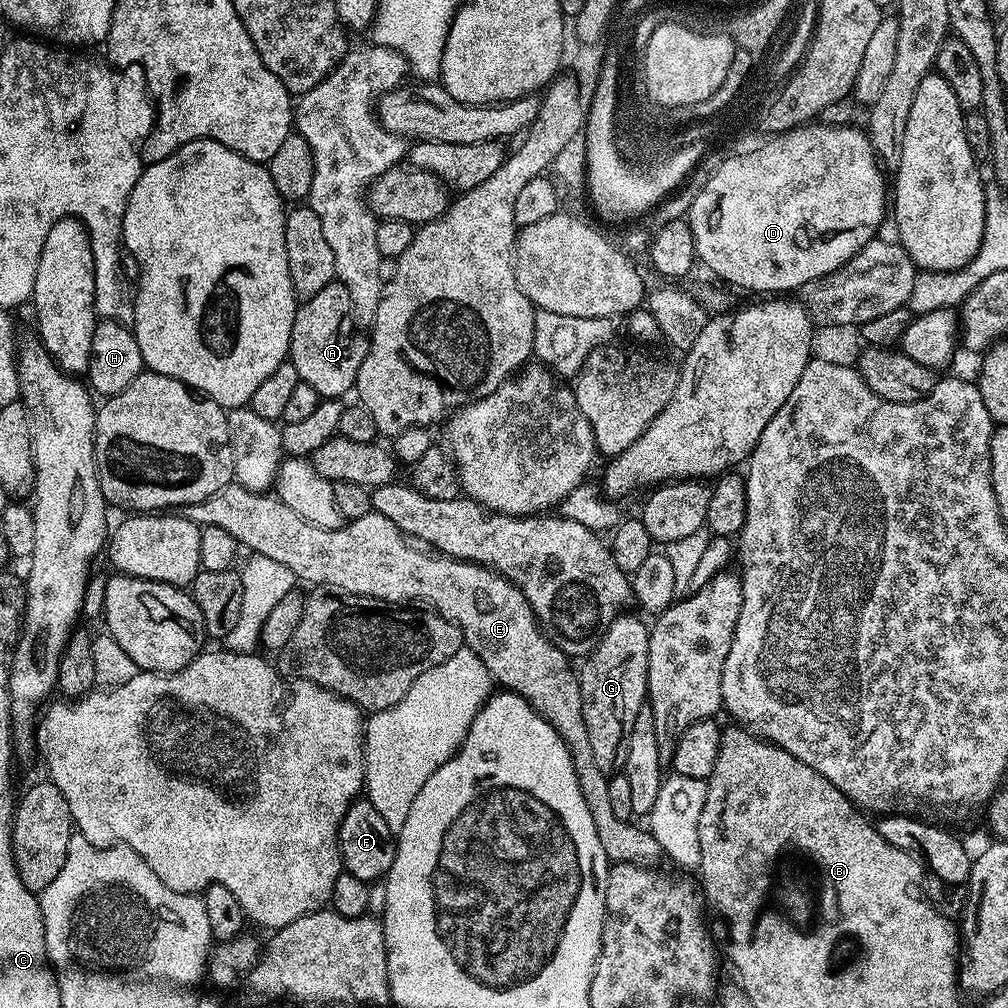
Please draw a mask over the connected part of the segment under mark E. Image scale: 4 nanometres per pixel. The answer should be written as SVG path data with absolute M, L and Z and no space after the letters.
M235 482L222 486L218 494L210 494L210 498L202 502L184 505L182 514L201 528L218 526L226 530L226 534L230 534L230 538L234 538L241 549L249 548L249 553L274 558L274 562L290 566L297 581L304 583L305 580L308 586L335 588L337 592L369 596L391 604L423 602L441 612L451 624L460 627L465 645L483 662L493 681L526 698L537 714L554 726L554 730L570 750L574 774L578 774L578 790L582 790L587 808L594 808L594 780L598 780L603 771L598 770L598 762L594 762L586 718L582 718L580 677L573 661L558 646L554 646L554 642L550 642L550 638L540 629L530 602L526 602L526 594L522 594L522 590L514 586L514 582L510 582L493 568L472 564L469 560L456 560L453 556L433 554L431 551L419 552L415 548L417 545L400 532L398 526L390 522L390 518L377 512L362 514L362 518L341 523L338 528L319 528L298 518L298 514L294 514L290 506L283 504L279 496L251 492Z

